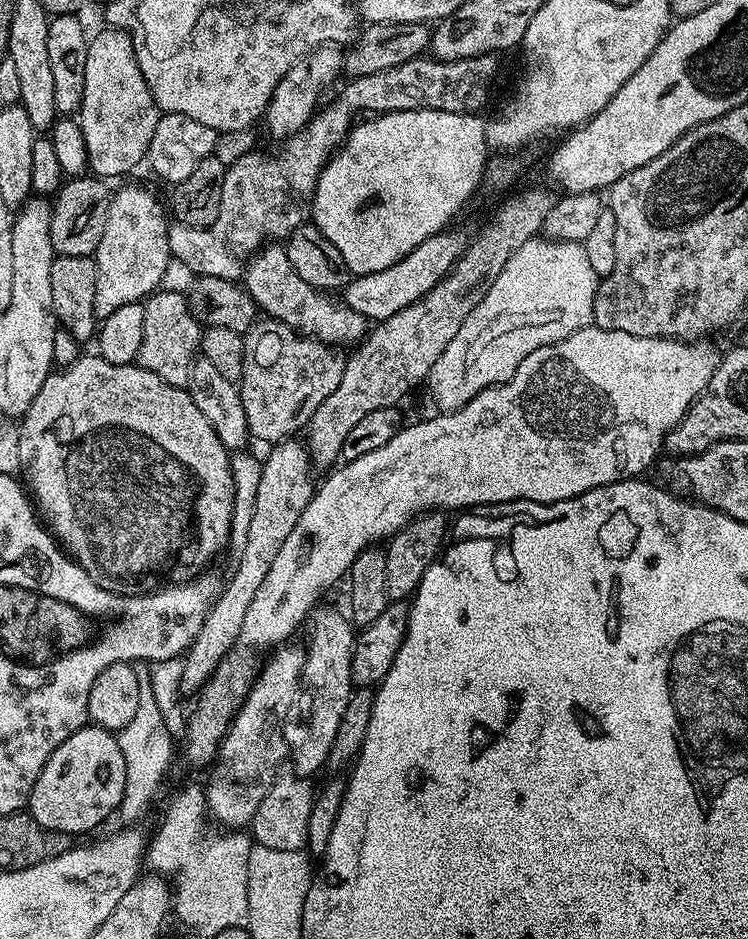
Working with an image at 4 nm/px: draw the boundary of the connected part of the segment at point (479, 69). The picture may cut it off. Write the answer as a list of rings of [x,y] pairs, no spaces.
[[[425,54],[417,60],[402,62],[402,66],[378,70],[378,74],[366,74],[349,79],[344,93],[333,104],[325,103],[322,110],[317,111],[304,129],[287,137],[281,143],[284,145],[273,156],[263,156],[259,150],[253,150],[238,158],[234,164],[227,165],[222,182],[222,202],[218,218],[214,218],[212,225],[208,228],[195,228],[175,222],[169,223],[168,241],[173,257],[186,262],[186,266],[190,266],[190,270],[194,270],[197,276],[239,281],[245,275],[245,267],[253,254],[259,252],[269,242],[287,241],[288,235],[309,219],[312,195],[318,186],[320,169],[328,163],[328,157],[343,144],[348,133],[352,131],[354,121],[357,119],[356,112],[383,114],[429,108],[447,112],[479,113],[481,111],[479,108],[487,102],[488,95],[492,92],[492,83],[496,80],[496,60],[497,57],[492,54],[461,60],[438,60]]]

